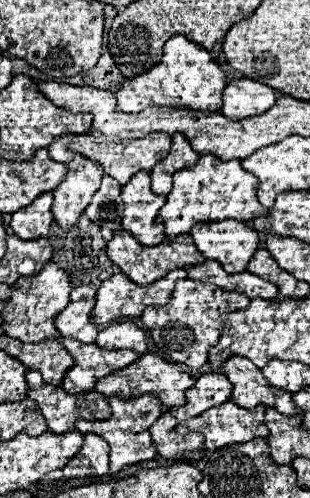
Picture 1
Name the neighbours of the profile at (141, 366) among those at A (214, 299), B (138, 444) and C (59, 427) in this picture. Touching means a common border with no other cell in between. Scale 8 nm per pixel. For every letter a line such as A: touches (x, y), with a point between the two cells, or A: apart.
A: touches (174, 362)
B: touches (136, 398)
C: touches (101, 393)

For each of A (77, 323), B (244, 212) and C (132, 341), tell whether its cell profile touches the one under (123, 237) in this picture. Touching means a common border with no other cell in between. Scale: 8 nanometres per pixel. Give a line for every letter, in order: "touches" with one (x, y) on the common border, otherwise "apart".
A: apart
B: touches (176, 237)
C: apart

